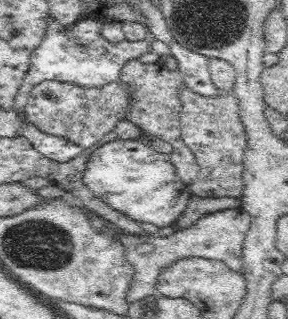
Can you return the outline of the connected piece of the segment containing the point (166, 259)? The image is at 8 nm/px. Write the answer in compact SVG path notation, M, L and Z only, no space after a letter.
M234 208L206 214L199 220L193 221L189 227L176 230L173 235L169 236L147 235L137 239L123 232L122 241L125 242L126 256L136 271L136 278L127 292L126 300L129 303L140 299L141 296L156 293L154 285L163 270L185 258L219 260L233 271L241 272L243 269L241 239L249 227L250 216L242 208Z

